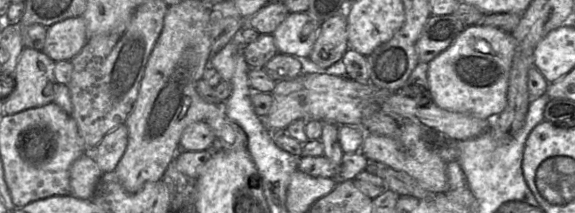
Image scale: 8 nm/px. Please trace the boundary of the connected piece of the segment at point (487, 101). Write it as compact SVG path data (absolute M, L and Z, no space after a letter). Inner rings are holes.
M472 25L432 61L428 68L428 96L440 108L468 114L489 123L507 107L507 93L516 41L511 33L493 26Z

